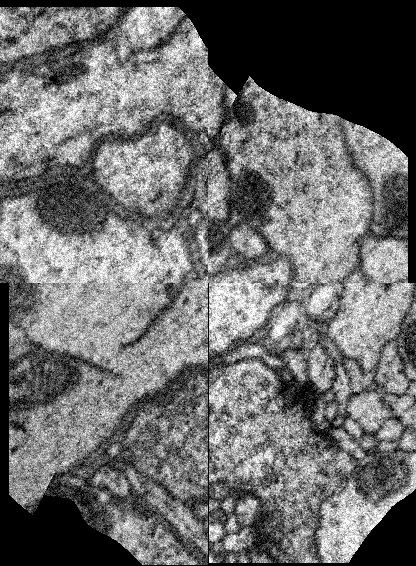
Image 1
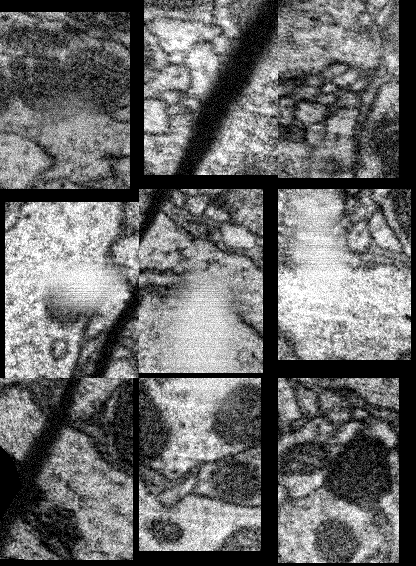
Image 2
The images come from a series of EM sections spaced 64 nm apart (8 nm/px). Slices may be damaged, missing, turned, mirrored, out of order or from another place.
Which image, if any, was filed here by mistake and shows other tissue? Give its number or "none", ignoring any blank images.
none

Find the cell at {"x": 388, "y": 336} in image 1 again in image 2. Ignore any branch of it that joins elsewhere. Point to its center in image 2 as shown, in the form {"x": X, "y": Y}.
{"x": 80, "y": 147}

